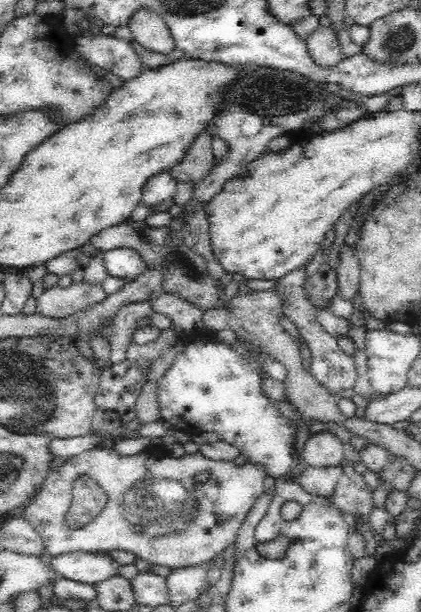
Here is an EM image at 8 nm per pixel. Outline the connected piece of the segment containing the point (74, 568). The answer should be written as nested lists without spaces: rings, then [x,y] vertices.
[[[69,552],[50,557],[50,563],[58,577],[82,584],[96,585],[119,575],[119,564],[103,553]]]

